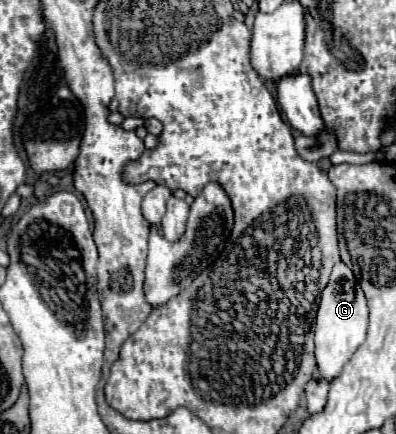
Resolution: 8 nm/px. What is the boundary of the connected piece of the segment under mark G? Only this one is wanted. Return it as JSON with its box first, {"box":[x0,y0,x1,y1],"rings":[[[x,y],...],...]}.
{"box":[314,261,368,381],"rings":[[[340,261],[334,265],[330,281],[322,291],[318,313],[316,313],[316,327],[314,327],[316,361],[324,379],[332,381],[340,373],[340,367],[348,363],[352,351],[356,351],[364,343],[366,327],[368,327],[368,305],[366,305],[364,291],[360,289],[352,269]]]}

